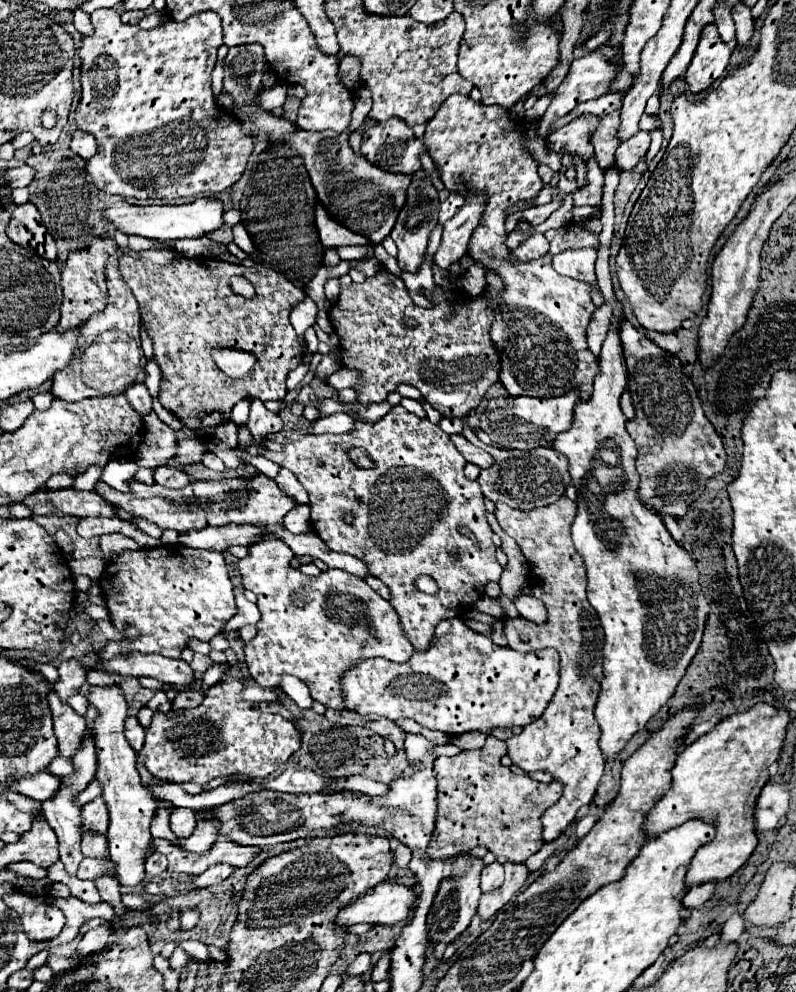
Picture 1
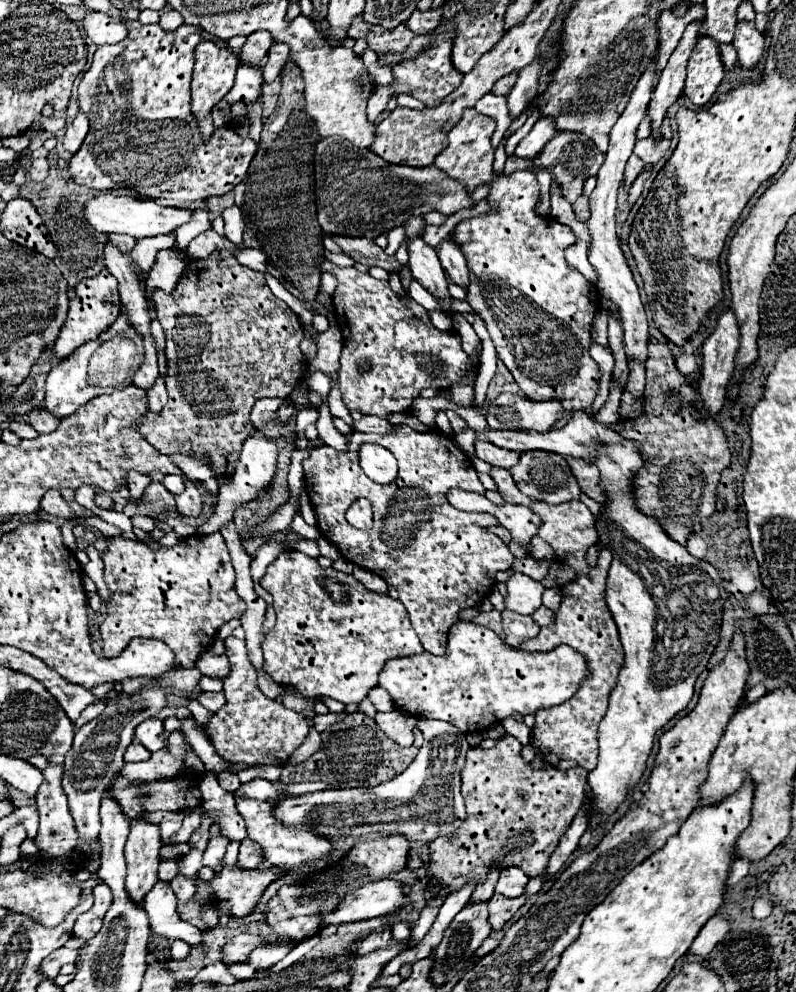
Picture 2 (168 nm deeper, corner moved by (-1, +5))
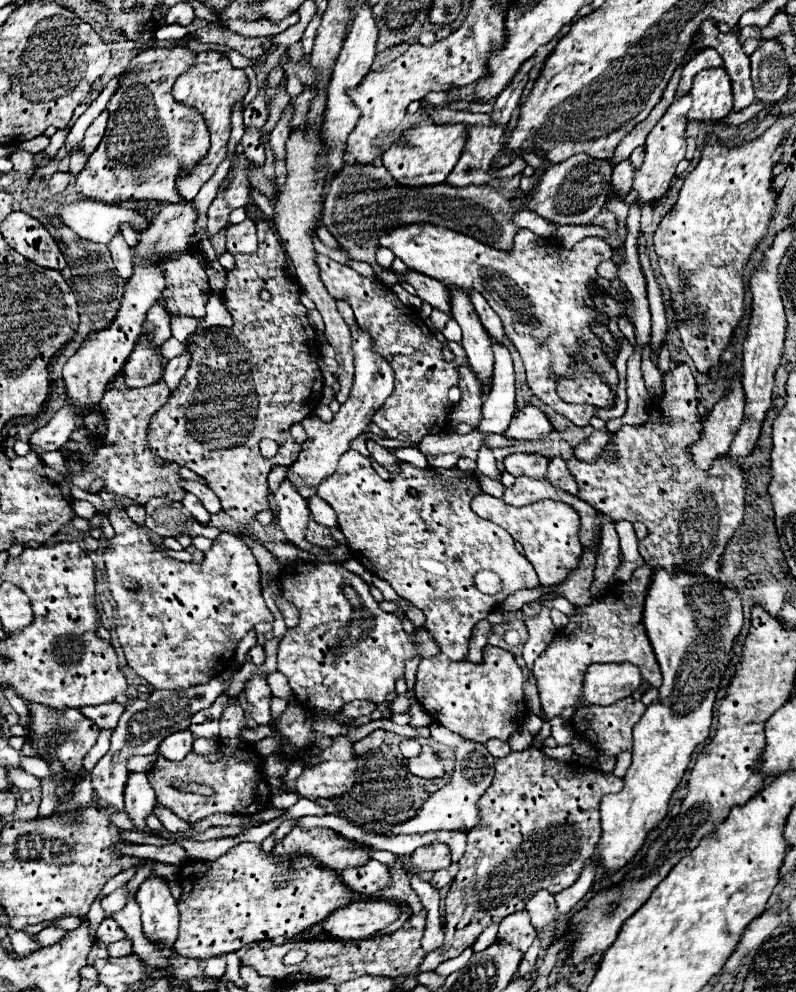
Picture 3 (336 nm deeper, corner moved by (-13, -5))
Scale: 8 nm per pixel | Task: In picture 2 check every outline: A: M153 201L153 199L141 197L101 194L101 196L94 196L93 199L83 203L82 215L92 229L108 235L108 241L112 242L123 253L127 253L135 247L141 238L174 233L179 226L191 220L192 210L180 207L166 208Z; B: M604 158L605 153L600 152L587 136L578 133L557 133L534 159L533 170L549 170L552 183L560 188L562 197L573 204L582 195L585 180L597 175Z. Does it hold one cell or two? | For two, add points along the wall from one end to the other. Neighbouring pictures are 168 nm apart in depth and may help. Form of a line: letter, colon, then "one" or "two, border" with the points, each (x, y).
A: two, border (108, 235), (111, 232), (128, 234), (137, 240)
B: one

